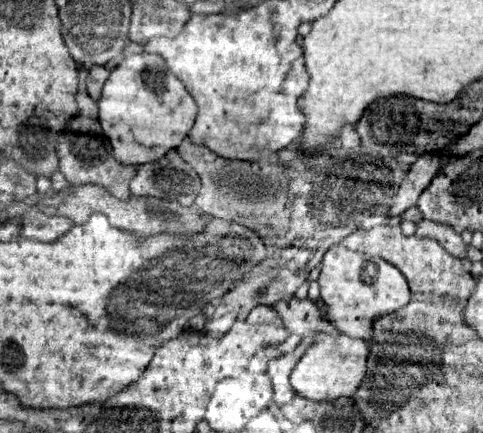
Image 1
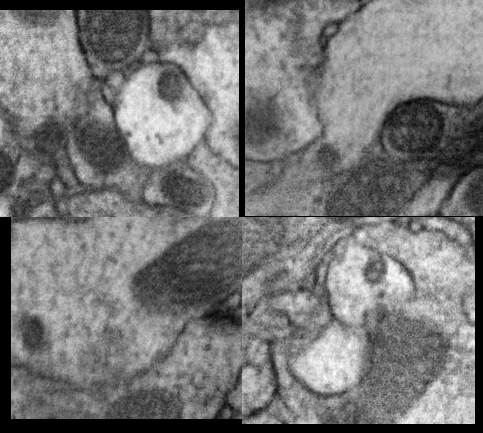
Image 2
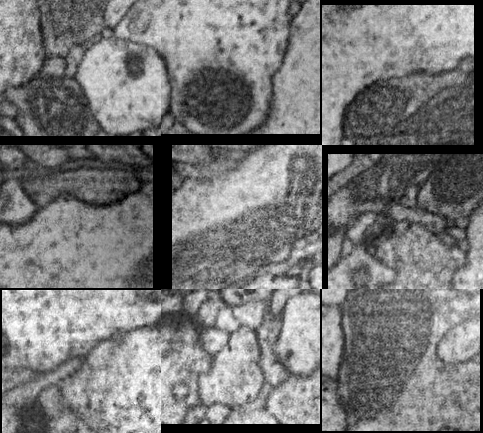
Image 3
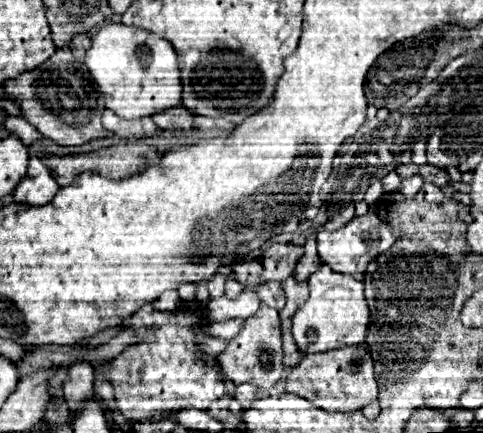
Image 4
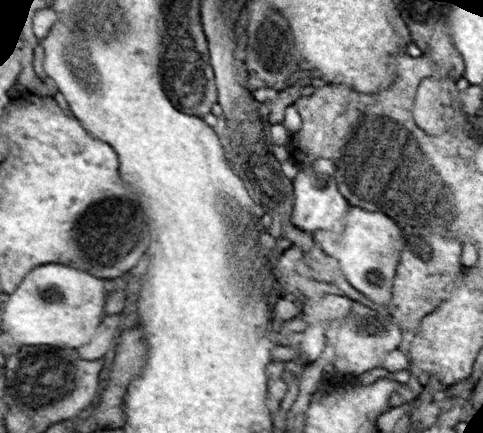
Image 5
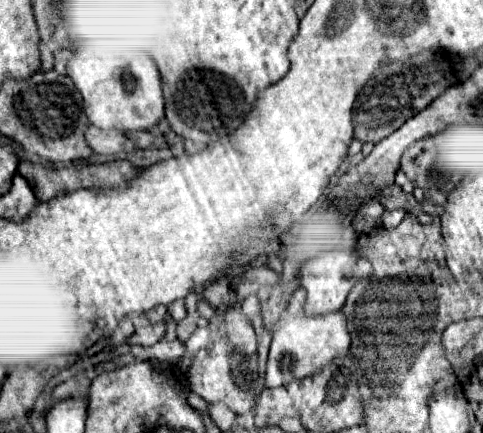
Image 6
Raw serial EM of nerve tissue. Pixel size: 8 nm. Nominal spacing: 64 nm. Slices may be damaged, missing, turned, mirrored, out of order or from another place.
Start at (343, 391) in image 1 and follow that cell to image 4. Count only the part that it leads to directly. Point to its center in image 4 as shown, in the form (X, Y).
(336, 315)

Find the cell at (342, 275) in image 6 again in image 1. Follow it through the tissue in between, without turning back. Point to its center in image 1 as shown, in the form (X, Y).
(358, 288)

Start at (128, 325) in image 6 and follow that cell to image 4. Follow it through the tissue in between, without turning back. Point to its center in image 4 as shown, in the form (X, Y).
(169, 301)

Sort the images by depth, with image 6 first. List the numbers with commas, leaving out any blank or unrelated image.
6, 5, 4, 3, 2, 1

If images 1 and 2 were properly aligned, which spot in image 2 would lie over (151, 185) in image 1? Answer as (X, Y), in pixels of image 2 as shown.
(166, 194)

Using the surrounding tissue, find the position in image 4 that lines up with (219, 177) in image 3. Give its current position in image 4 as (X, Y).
(223, 151)

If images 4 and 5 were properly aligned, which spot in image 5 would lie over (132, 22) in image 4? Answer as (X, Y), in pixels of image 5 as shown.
(16, 285)

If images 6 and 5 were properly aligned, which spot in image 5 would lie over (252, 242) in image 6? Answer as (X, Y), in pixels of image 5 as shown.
(251, 256)

